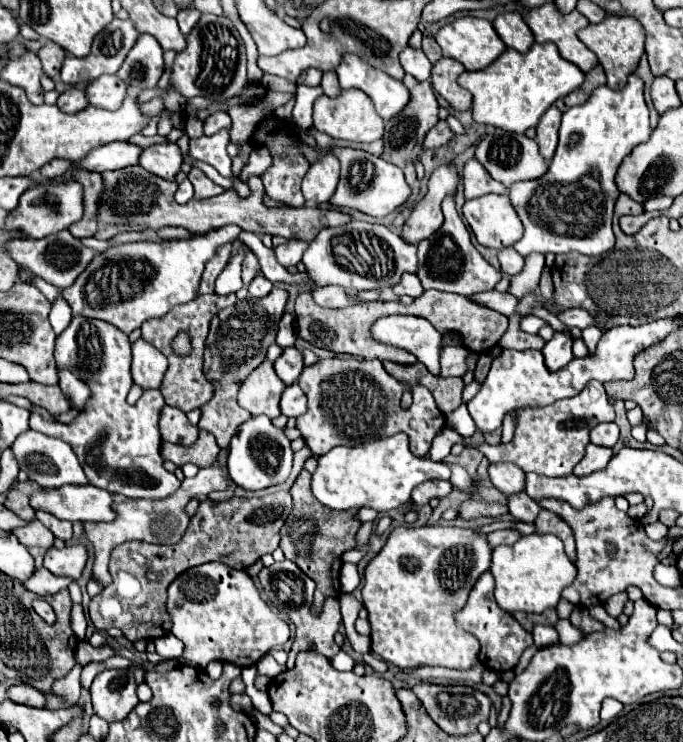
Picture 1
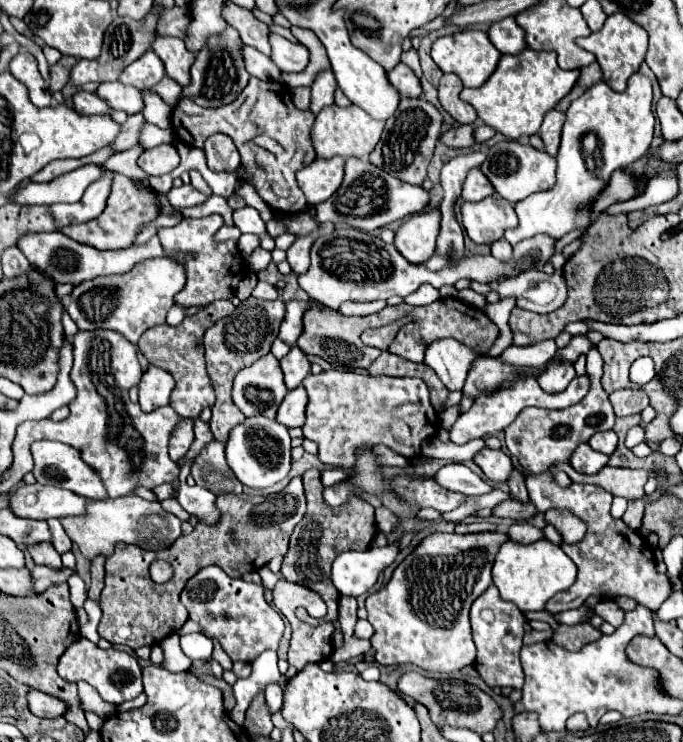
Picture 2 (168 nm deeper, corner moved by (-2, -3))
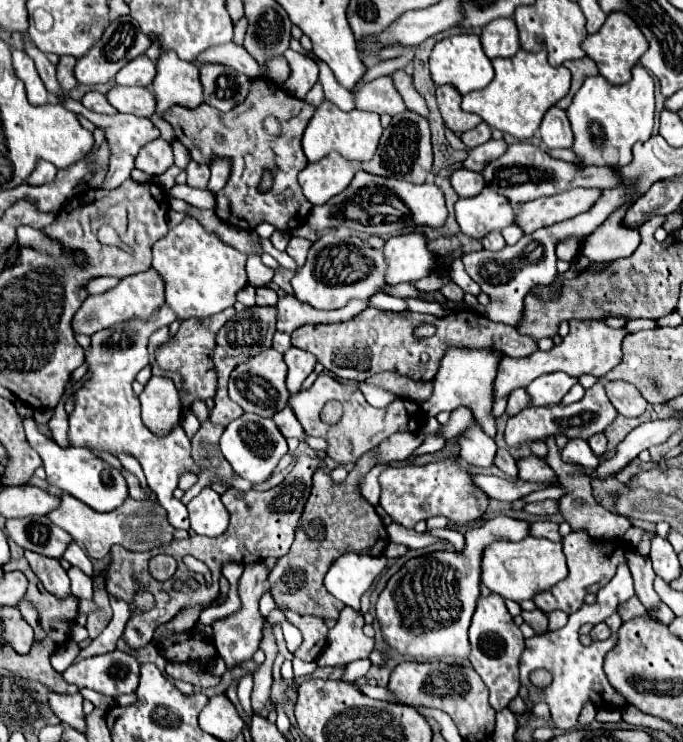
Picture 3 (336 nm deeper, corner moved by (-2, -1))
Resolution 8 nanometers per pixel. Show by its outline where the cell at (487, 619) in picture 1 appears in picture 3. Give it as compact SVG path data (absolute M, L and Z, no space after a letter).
M489 593L485 597L479 597L477 609L469 627L469 641L471 641L471 655L469 661L483 679L483 683L489 687L489 703L495 707L495 711L509 705L509 701L519 691L519 657L525 649L525 639L509 615L505 607L505 599L497 593Z

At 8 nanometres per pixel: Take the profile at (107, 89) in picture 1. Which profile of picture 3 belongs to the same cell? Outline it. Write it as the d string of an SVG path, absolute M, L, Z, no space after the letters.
M113 85L107 93L107 101L119 113L133 113L139 117L151 117L155 111L155 97L145 87Z

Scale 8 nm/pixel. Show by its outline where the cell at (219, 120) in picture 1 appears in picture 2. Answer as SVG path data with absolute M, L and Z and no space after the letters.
M221 133L211 135L205 141L205 157L211 171L237 171L239 167L239 151L235 149L235 143Z

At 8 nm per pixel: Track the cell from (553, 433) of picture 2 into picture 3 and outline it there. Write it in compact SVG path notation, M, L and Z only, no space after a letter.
M597 381L591 389L587 389L585 397L573 405L567 405L567 407L563 407L563 405L529 407L529 409L523 409L519 415L511 417L507 421L507 429L505 429L505 443L513 449L519 449L525 443L545 441L545 439L557 437L557 435L565 435L569 439L575 439L575 437L589 439L591 435L605 431L605 427L611 425L615 417L617 417L617 411L611 405L611 401L607 399L605 385L601 381Z

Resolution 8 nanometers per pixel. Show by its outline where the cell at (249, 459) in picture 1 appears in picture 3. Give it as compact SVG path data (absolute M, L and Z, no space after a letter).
M243 413L239 419L231 421L225 427L225 433L221 437L221 453L223 453L223 457L231 463L231 467L235 469L237 475L241 475L243 479L251 481L253 485L265 483L271 477L271 473L275 471L279 459L287 451L289 451L287 449L287 441L279 433L275 421L259 417L255 413Z

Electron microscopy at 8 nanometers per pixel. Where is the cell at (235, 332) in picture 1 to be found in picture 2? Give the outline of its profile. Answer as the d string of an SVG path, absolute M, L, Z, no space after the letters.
M249 297L245 301L241 301L241 305L227 317L219 319L213 327L207 329L205 333L205 359L207 359L207 373L213 381L215 387L215 395L217 401L213 405L213 417L209 421L213 437L219 441L227 441L229 431L239 425L245 415L233 405L231 401L231 385L233 385L233 377L239 369L251 365L253 361L257 361L259 357L267 355L273 341L277 339L279 333L279 323L285 317L285 303L275 299L275 301L261 301L255 297Z

